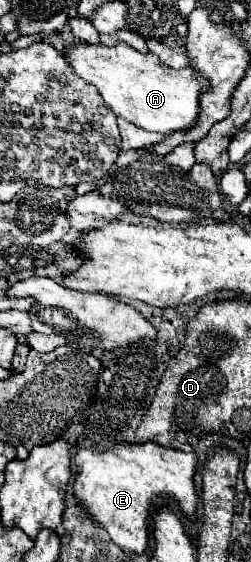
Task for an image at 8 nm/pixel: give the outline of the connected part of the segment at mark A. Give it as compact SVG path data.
M73 43L65 49L65 59L73 67L75 75L97 87L103 101L115 115L145 131L159 131L167 135L189 129L199 117L201 93L209 91L207 81L197 77L193 69L185 67L173 71L155 55L135 51L125 43L117 43L115 47L105 47L101 43Z

